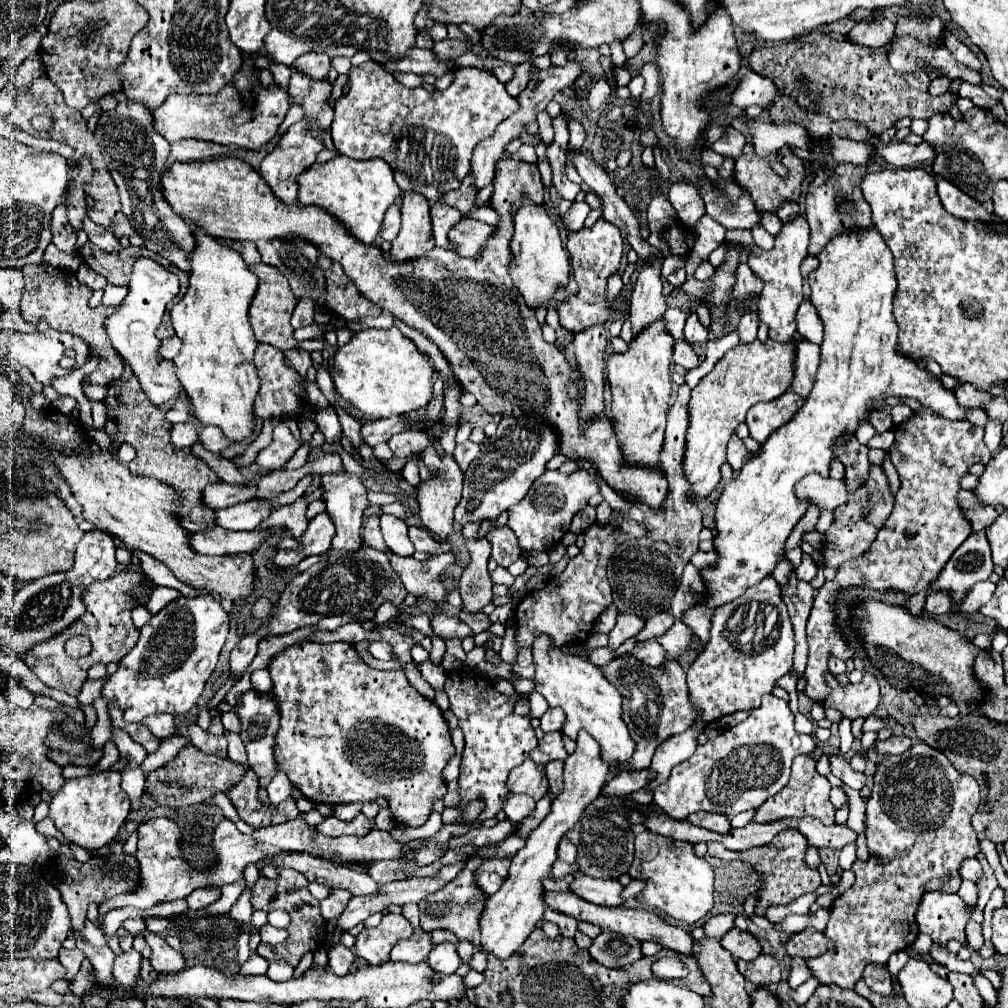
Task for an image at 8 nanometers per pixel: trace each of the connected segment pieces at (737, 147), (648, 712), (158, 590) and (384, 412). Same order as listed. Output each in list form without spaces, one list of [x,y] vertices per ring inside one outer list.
[[[726,125],[726,133],[712,145],[712,149],[720,155],[726,155],[726,157],[732,157],[732,159],[738,159],[742,155],[742,147],[746,145],[746,139],[740,131],[736,131],[734,127]]]
[[[622,655],[610,661],[602,667],[602,673],[622,695],[622,721],[628,725],[630,737],[636,743],[632,757],[626,763],[616,763],[614,771],[624,767],[630,771],[648,769],[656,747],[668,737],[682,733],[698,717],[698,713],[690,707],[686,673],[676,660],[667,661],[662,667],[648,667],[630,655]]]
[[[154,587],[148,603],[146,603],[146,609],[150,611],[150,615],[156,615],[160,609],[164,609],[168,603],[176,601],[178,597],[182,597],[180,591],[176,589],[168,589],[168,587]]]
[[[396,327],[354,333],[352,339],[334,353],[332,381],[336,393],[372,421],[418,411],[432,395],[432,369],[428,359],[416,349],[414,341],[404,337]]]

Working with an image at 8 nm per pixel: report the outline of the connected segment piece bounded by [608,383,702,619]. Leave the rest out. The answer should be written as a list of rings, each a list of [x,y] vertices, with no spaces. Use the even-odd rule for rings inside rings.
[[[684,383],[676,391],[676,401],[668,411],[668,427],[664,437],[664,447],[660,453],[658,467],[666,475],[668,495],[662,501],[658,511],[646,509],[644,513],[644,529],[646,535],[642,539],[622,543],[608,563],[608,581],[612,585],[614,605],[618,611],[638,611],[644,619],[668,611],[670,601],[674,597],[674,587],[678,587],[678,579],[690,557],[698,551],[698,533],[702,531],[702,513],[696,503],[686,499],[686,479],[682,479],[682,439],[686,435],[686,403],[690,401],[690,387]]]

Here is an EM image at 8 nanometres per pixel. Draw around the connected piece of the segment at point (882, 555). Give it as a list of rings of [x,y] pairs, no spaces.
[[[920,407],[918,411],[912,413],[910,419],[906,419],[894,427],[894,435],[896,435],[896,439],[894,439],[894,445],[890,447],[890,457],[900,475],[900,489],[896,493],[894,511],[892,511],[890,519],[886,521],[886,525],[882,527],[882,531],[878,531],[878,537],[870,545],[870,549],[864,555],[842,563],[838,567],[836,577],[832,581],[826,581],[814,597],[814,607],[812,607],[812,613],[808,619],[808,627],[806,627],[808,647],[810,647],[808,667],[806,667],[806,679],[808,679],[806,695],[814,701],[822,701],[828,695],[826,681],[822,679],[824,671],[828,669],[826,657],[828,655],[836,655],[842,659],[854,657],[852,647],[848,647],[848,643],[844,641],[844,637],[836,625],[836,607],[834,605],[836,605],[838,593],[844,589],[850,589],[850,587],[870,587],[876,591],[906,593],[908,571],[940,571],[942,563],[946,563],[946,559],[950,559],[950,555],[970,535],[970,523],[966,523],[966,519],[962,519],[962,511],[958,511],[958,503],[956,503],[954,495],[960,491],[958,481],[962,475],[968,473],[968,467],[978,461],[990,461],[990,457],[992,457],[992,453],[988,451],[988,447],[982,441],[982,427],[976,427],[970,421],[942,419],[942,415],[938,415],[930,407]]]

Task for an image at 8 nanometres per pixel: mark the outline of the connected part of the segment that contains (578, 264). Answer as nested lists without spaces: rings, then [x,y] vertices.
[[[598,219],[594,227],[582,229],[568,235],[566,241],[570,265],[572,265],[572,277],[578,283],[580,291],[578,295],[570,297],[566,303],[558,307],[560,325],[572,333],[580,333],[594,325],[604,325],[614,319],[614,307],[606,301],[606,283],[608,277],[614,275],[620,269],[622,259],[622,235],[620,229],[604,219]]]

